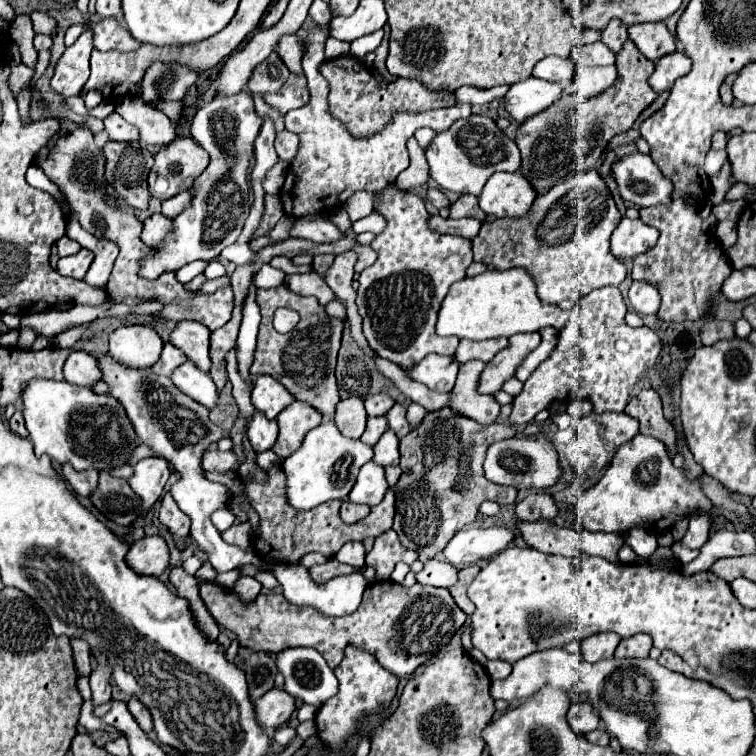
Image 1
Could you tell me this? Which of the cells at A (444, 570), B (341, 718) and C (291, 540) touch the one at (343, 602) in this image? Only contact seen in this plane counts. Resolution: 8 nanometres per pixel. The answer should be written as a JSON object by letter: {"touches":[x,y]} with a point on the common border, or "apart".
{"A":"apart","B":"apart","C":{"touches":[285,563]}}

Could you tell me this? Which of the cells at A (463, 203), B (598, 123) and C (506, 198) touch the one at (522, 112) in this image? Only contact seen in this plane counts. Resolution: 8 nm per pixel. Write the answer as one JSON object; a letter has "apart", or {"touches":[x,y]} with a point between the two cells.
{"A":"apart","B":{"touches":[542,110]},"C":"apart"}

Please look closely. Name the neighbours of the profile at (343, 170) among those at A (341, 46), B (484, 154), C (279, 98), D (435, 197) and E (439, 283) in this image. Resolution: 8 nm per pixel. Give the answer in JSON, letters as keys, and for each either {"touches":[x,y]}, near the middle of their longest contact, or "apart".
{"A":{"touches":[323,47]},"B":{"touches":[454,122]},"C":{"touches":[308,98]},"D":"apart","E":{"touches":[385,187]}}

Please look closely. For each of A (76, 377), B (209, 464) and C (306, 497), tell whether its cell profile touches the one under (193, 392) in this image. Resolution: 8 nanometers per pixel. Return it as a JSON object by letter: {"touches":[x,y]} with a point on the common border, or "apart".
{"A":"apart","B":"apart","C":"apart"}

